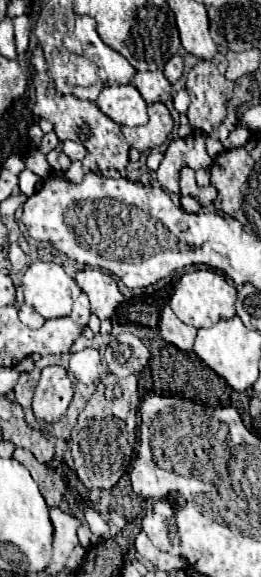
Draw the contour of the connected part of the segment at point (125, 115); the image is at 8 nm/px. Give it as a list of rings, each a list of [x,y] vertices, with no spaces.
[[[133,85],[105,87],[97,97],[97,107],[119,125],[137,127],[147,123],[147,103]]]

